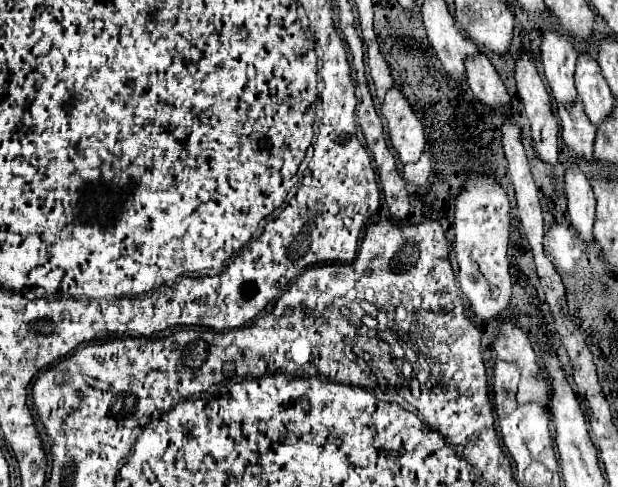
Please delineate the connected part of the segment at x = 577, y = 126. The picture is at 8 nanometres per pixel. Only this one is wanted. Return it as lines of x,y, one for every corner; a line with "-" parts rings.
574,101
574,105
558,105
558,115
562,123
562,139
572,155
590,161
596,125
592,125
586,117
582,103

